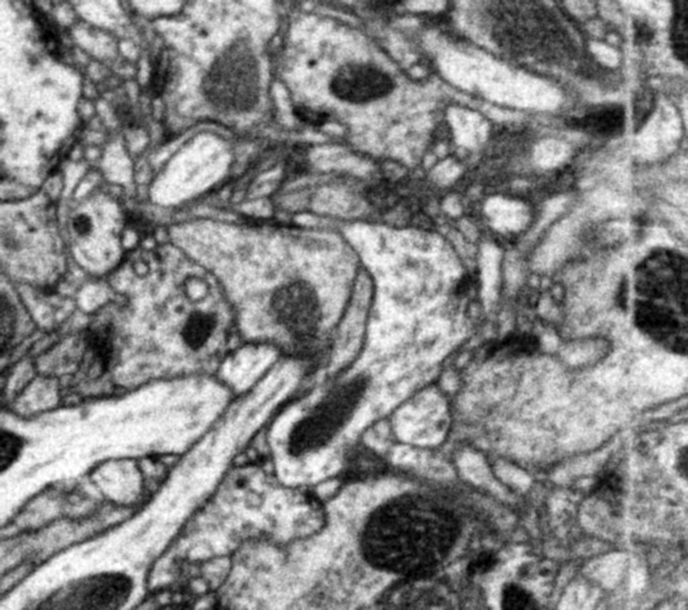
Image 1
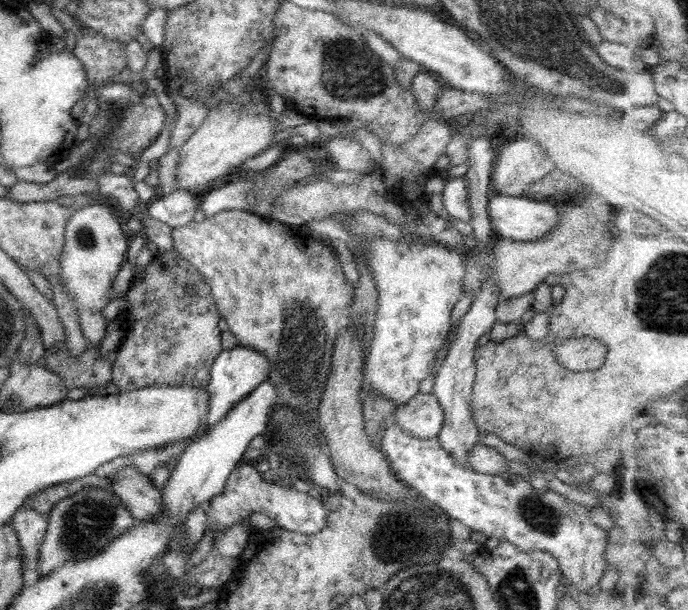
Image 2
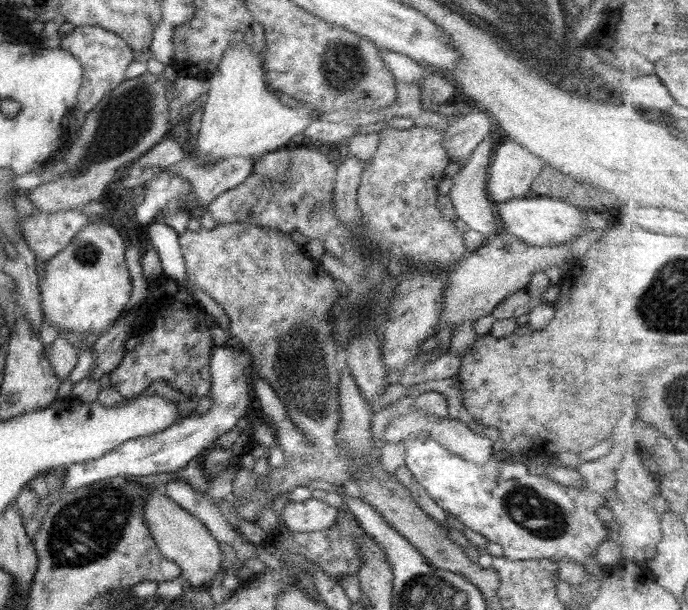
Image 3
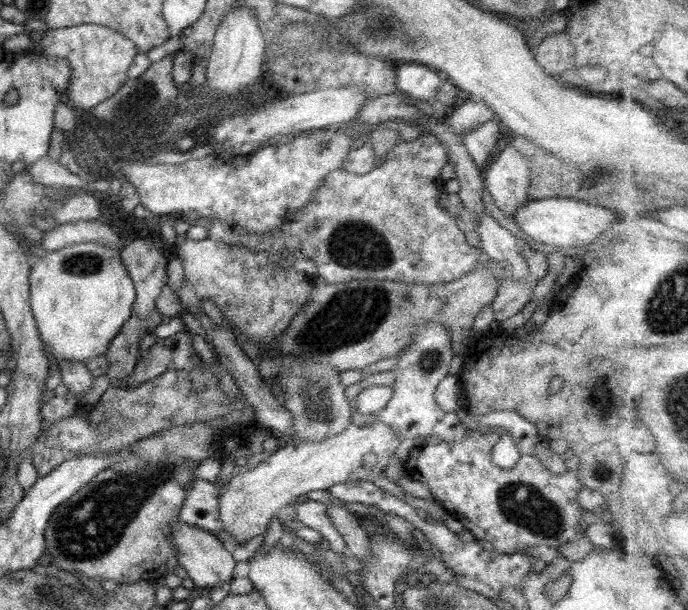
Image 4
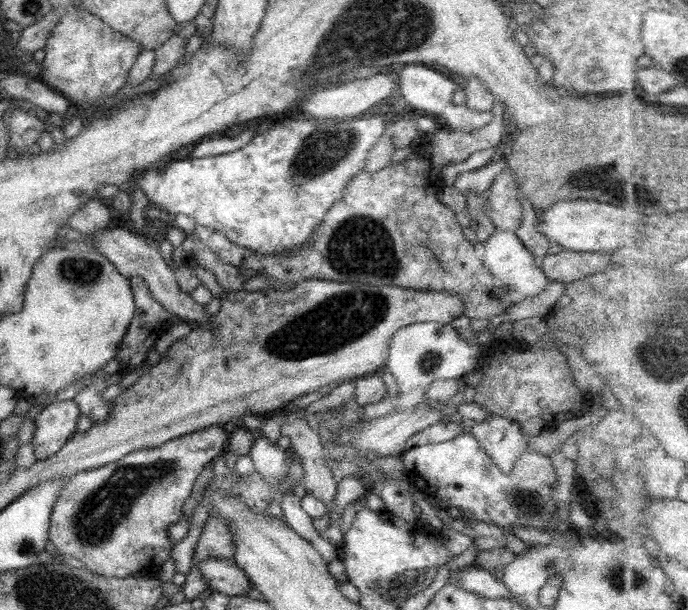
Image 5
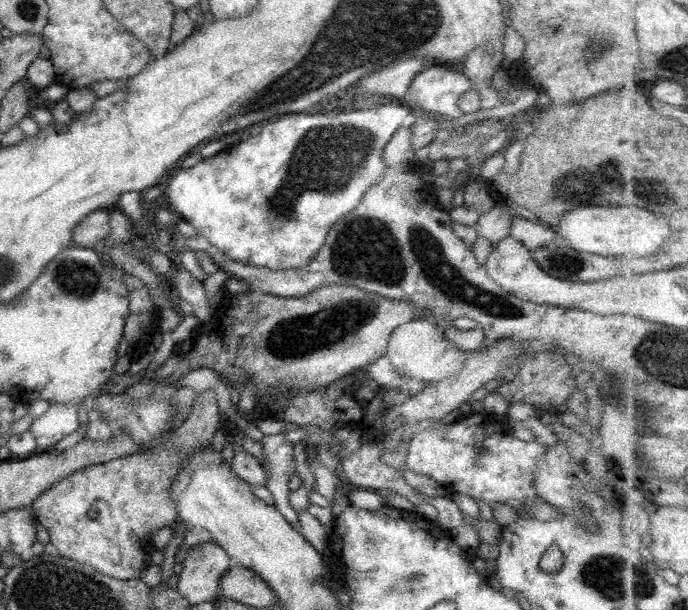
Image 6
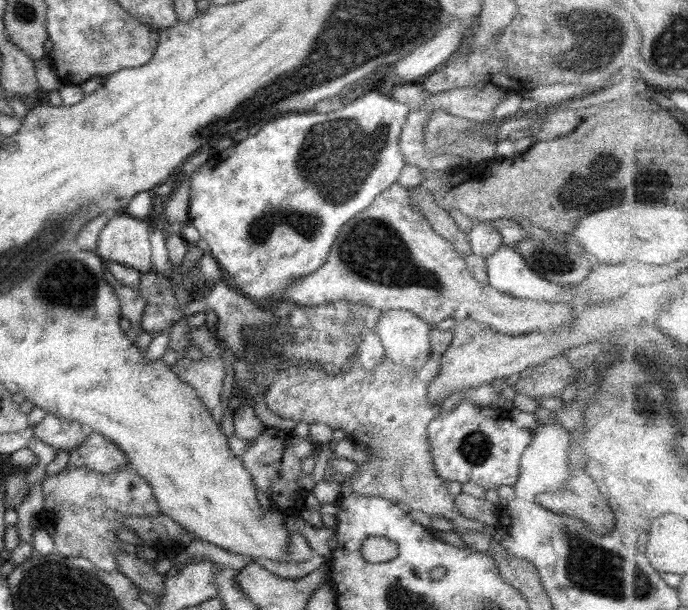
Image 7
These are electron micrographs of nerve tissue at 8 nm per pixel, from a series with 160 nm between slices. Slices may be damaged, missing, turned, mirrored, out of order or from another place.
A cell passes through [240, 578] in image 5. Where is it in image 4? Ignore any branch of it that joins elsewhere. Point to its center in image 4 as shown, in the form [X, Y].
[200, 554]

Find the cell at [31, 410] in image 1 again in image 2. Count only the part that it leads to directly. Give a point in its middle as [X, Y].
[29, 386]

